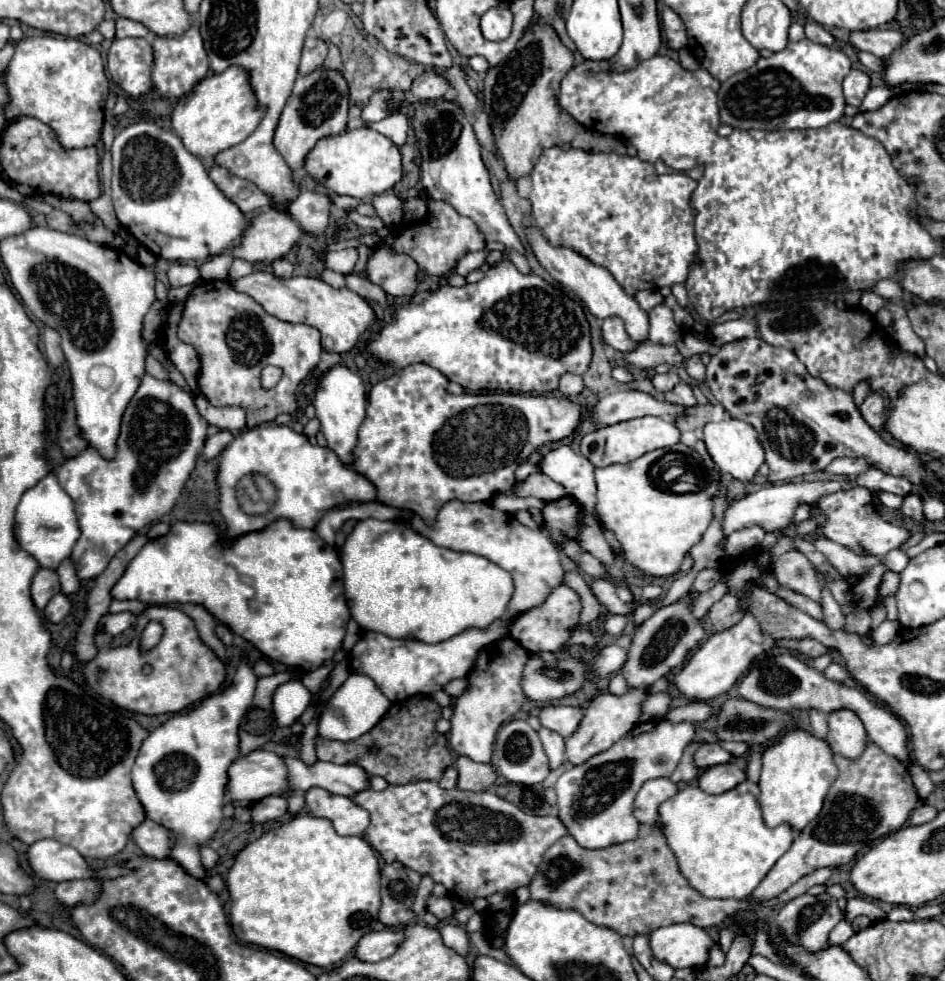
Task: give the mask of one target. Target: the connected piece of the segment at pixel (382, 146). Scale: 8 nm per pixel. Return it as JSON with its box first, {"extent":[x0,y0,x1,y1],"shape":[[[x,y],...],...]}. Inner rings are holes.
{"extent":[305,126,403,198],"shape":[[[367,126],[319,140],[305,160],[305,170],[317,182],[325,184],[325,188],[331,190],[333,194],[345,194],[355,198],[383,194],[391,190],[403,176],[399,146],[395,146],[389,138]]]}

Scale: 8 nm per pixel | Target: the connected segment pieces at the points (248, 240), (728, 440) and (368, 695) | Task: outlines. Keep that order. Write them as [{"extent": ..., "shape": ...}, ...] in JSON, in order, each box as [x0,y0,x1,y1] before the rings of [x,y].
[{"extent":[233,208,301,262],"shape":[[[267,208],[251,218],[245,240],[233,248],[233,256],[247,262],[275,262],[299,242],[301,234],[301,226],[289,212]]]},{"extent":[705,420,765,482],"shape":[[[723,420],[723,422],[709,422],[705,424],[705,446],[709,456],[713,458],[713,462],[719,466],[721,472],[731,474],[733,478],[747,482],[755,476],[755,472],[759,470],[759,466],[765,462],[765,450],[757,438],[757,432],[743,420]]]},{"extent":[319,674,391,742],"shape":[[[351,674],[343,686],[333,694],[333,698],[323,706],[321,718],[319,718],[319,736],[327,740],[341,740],[349,742],[365,732],[369,732],[381,718],[387,714],[391,702],[385,698],[385,694],[371,682],[371,678],[361,674]]]}]

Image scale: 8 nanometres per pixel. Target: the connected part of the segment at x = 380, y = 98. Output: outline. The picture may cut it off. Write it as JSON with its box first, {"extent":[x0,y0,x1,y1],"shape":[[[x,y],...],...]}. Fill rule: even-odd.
{"extent":[361,90,391,122],"shape":[[[389,90],[375,92],[375,94],[371,96],[371,100],[369,100],[369,104],[363,108],[363,114],[361,114],[363,122],[379,122],[379,120],[387,118],[387,116],[389,116],[389,112],[387,112],[385,104],[387,104],[389,96],[391,96],[391,92],[389,92]]]}

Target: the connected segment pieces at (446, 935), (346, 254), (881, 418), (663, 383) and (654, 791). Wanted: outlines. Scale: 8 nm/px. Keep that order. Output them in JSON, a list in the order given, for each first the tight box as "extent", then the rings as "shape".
[{"extent":[441,924,469,956],"shape":[[[445,924],[441,928],[441,936],[443,936],[443,942],[449,948],[453,948],[457,954],[461,954],[461,956],[469,954],[469,934],[465,928],[461,928],[457,924]]]},{"extent":[321,248,357,276],"shape":[[[345,248],[345,250],[339,250],[339,252],[325,252],[321,256],[321,260],[323,260],[325,268],[347,276],[357,262],[357,248]]]},{"extent":[861,394,885,430],"shape":[[[869,394],[861,404],[861,416],[873,430],[881,430],[885,426],[885,402],[881,394]]]},{"extent":[653,368,681,392],"shape":[[[671,368],[671,370],[665,372],[665,374],[655,374],[655,376],[653,376],[653,386],[655,386],[659,392],[671,390],[677,382],[681,382],[681,380],[679,380],[675,368]]]},{"extent":[635,778,679,826],"shape":[[[669,778],[647,780],[635,798],[635,818],[639,822],[651,822],[655,826],[661,826],[657,810],[665,800],[669,800],[677,792],[679,792],[679,786]]]}]

